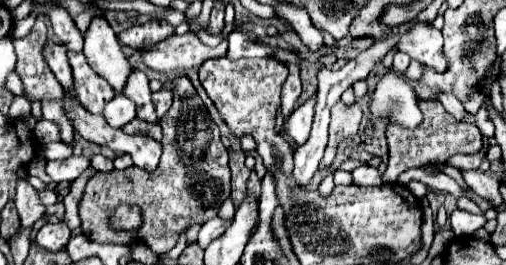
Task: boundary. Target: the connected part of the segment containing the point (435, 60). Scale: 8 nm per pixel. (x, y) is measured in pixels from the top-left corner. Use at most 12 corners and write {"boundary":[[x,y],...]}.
{"boundary":[[414,25],[398,49],[438,73],[446,71],[442,33]]}

